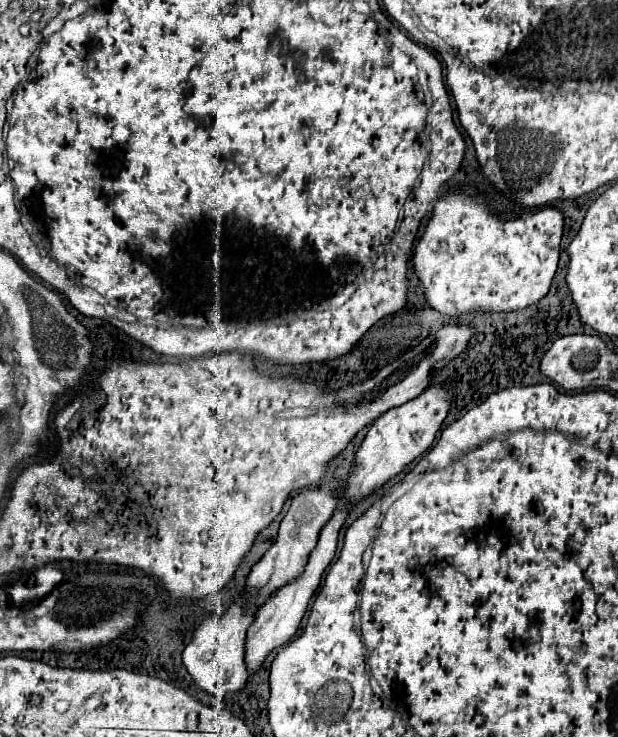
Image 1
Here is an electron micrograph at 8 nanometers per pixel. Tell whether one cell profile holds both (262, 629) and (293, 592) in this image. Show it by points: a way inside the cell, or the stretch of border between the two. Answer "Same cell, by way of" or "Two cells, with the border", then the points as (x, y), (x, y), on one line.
Same cell, by way of (282, 612)

